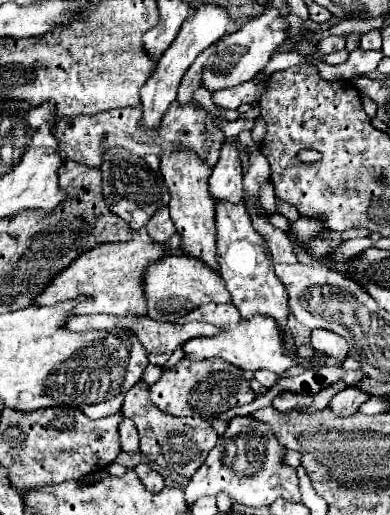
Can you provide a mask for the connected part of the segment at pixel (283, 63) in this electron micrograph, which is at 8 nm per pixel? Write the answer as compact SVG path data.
M282 52L273 56L268 64L257 75L260 80L268 80L278 70L285 70L289 67L307 62L306 57L297 52Z

